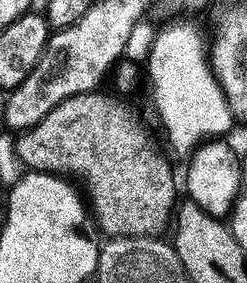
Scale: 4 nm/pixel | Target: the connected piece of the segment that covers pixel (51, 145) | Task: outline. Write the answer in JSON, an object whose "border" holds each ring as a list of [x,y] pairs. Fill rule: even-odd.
{"border":[[[101,91],[84,93],[82,96],[68,98],[62,105],[56,106],[54,110],[42,122],[32,129],[23,131],[17,138],[18,140],[18,156],[27,164],[27,169],[30,172],[49,172],[57,174],[63,178],[74,176],[83,176],[86,179],[86,188],[84,187],[85,195],[88,197],[89,207],[92,209],[93,219],[96,224],[99,224],[107,233],[107,237],[115,236],[153,236],[155,238],[163,235],[162,231],[171,227],[172,221],[176,216],[176,209],[179,207],[180,199],[178,200],[178,186],[180,190],[180,180],[174,177],[174,168],[158,153],[158,148],[154,145],[154,140],[150,137],[148,129],[142,125],[142,120],[125,104],[117,95],[102,96]]]}

